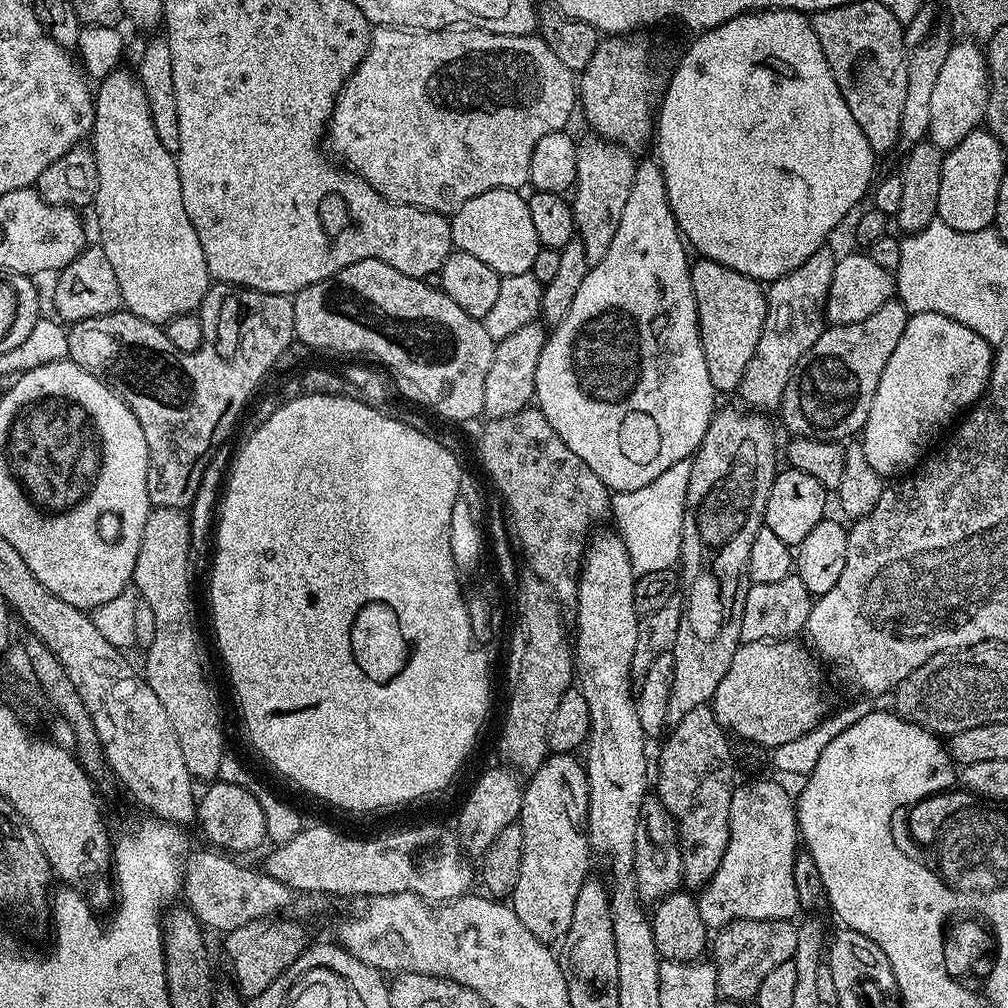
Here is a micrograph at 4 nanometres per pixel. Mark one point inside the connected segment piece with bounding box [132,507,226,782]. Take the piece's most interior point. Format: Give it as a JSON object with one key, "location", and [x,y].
{"location":[177,668]}

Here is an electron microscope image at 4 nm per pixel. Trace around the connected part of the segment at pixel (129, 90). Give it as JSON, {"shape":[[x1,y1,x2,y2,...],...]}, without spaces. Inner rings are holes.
{"shape":[[120,66,111,72,105,80,99,81,98,87,94,92,94,122,90,133,90,147,94,158,96,159,96,169,98,170,98,186,96,187,96,199,94,209,96,208,96,224,100,227,100,240,98,246,110,258,110,266,114,266,114,278,118,278,118,290,123,307,129,312,133,312,138,318,157,326,167,325,168,321,178,318,187,312,196,312,204,300,205,294,210,287,210,277,208,267,206,266,206,254,202,254,202,242,198,242,198,234,186,214,186,206,182,206,182,182,178,178,178,166,176,157,173,153,166,150,160,142,154,131,154,124,150,118,150,108,148,99,144,93,144,87,140,85,139,79,132,76]]}

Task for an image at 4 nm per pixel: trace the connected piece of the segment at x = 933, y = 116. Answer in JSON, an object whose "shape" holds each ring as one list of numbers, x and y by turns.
{"shape":[[953,43,950,54,946,54,942,70,938,70,938,78,930,98,930,126,927,139,945,150,958,146,958,142,962,142,966,134,977,131,984,122,984,111,988,101,986,52,979,43,967,43]]}

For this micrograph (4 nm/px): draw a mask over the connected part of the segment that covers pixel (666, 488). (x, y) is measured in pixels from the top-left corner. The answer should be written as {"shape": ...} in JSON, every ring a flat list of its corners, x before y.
{"shape":[[680,460,668,470,662,470,654,482,638,490,611,493,610,516,616,519,615,527,630,554,633,572,650,574,650,570,666,570,679,561,686,486,690,486,691,469,688,460]]}

